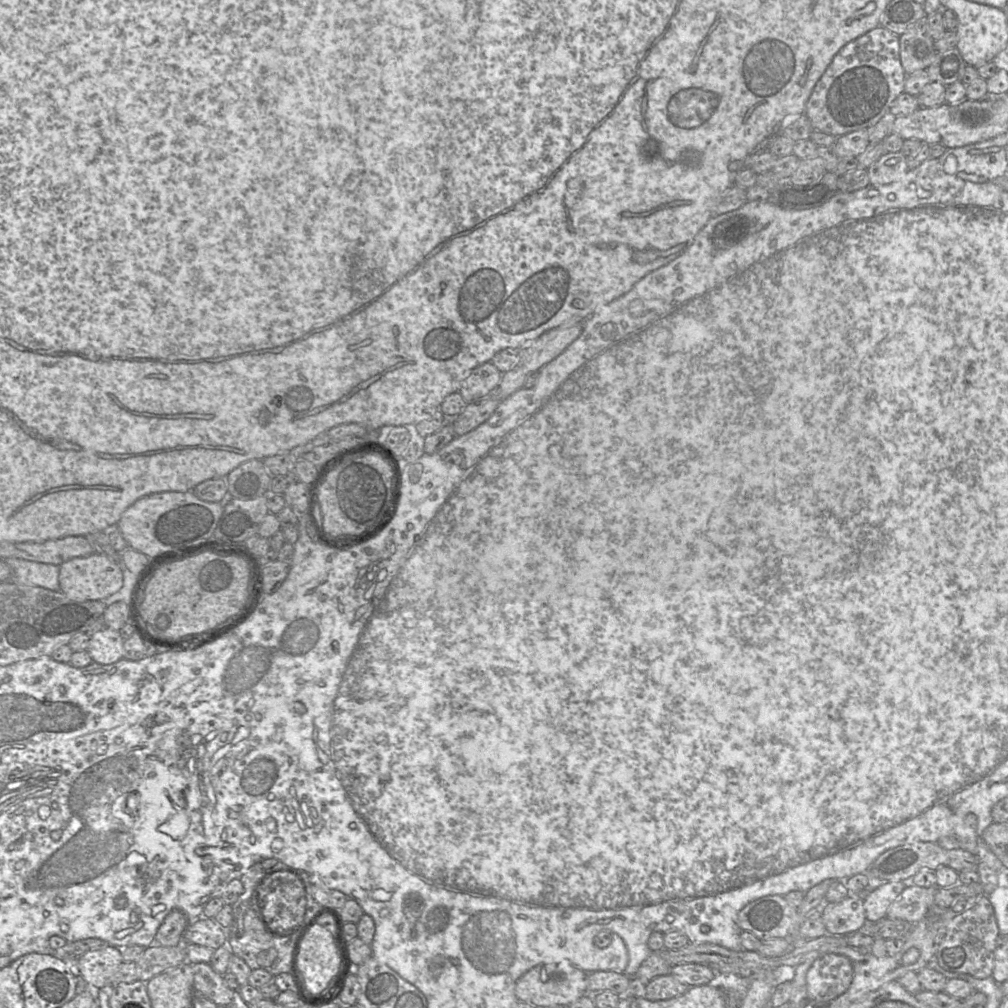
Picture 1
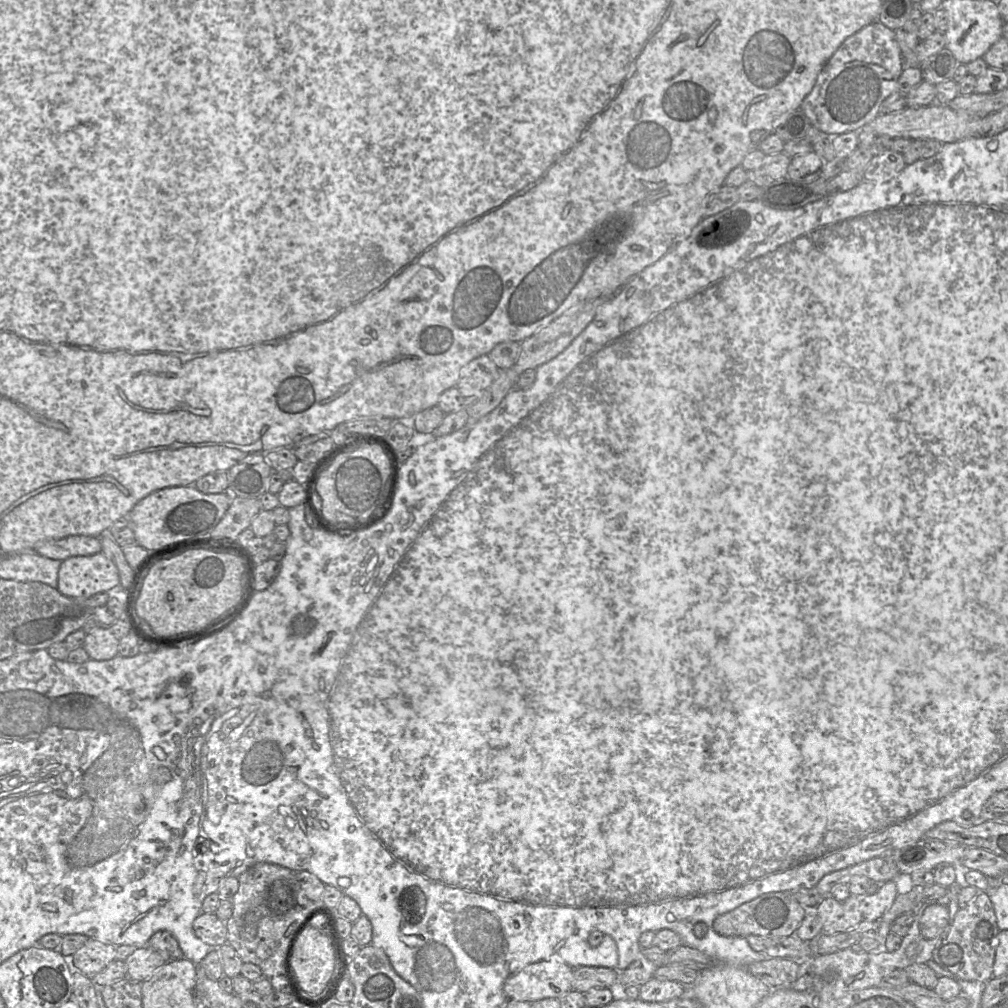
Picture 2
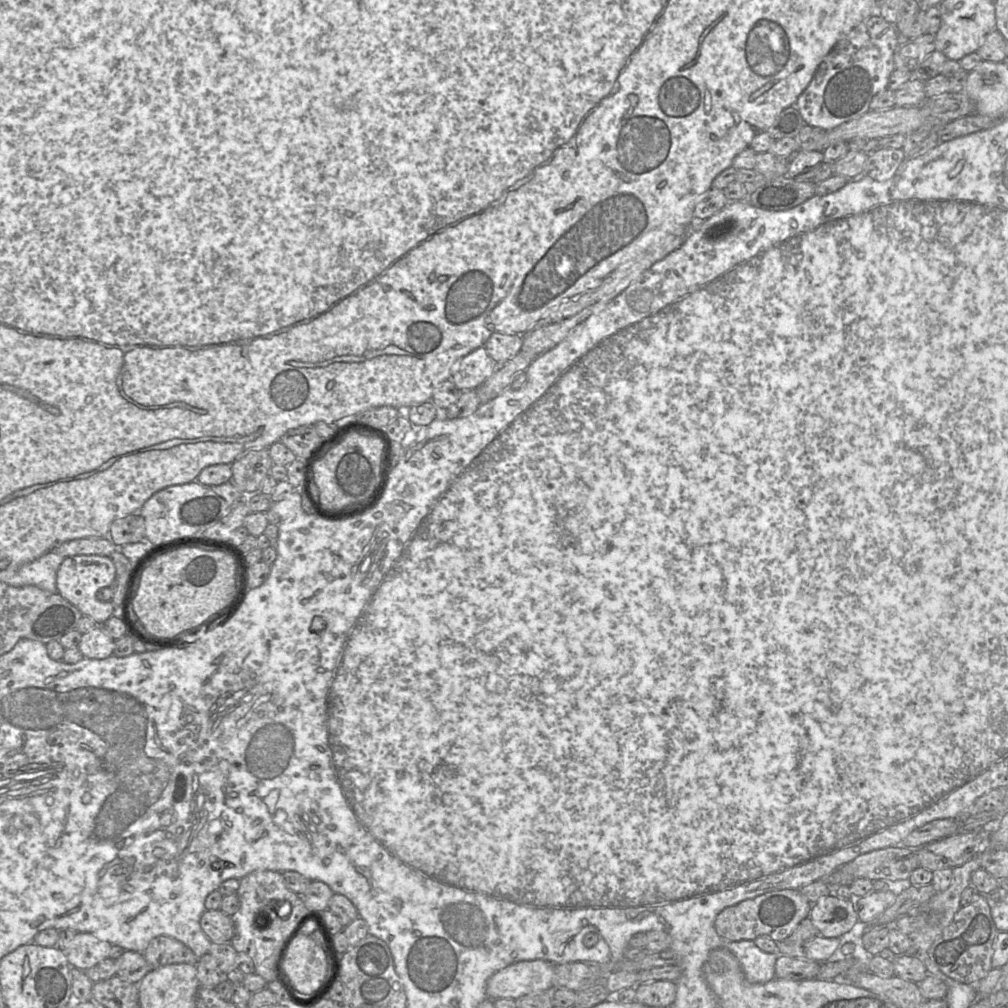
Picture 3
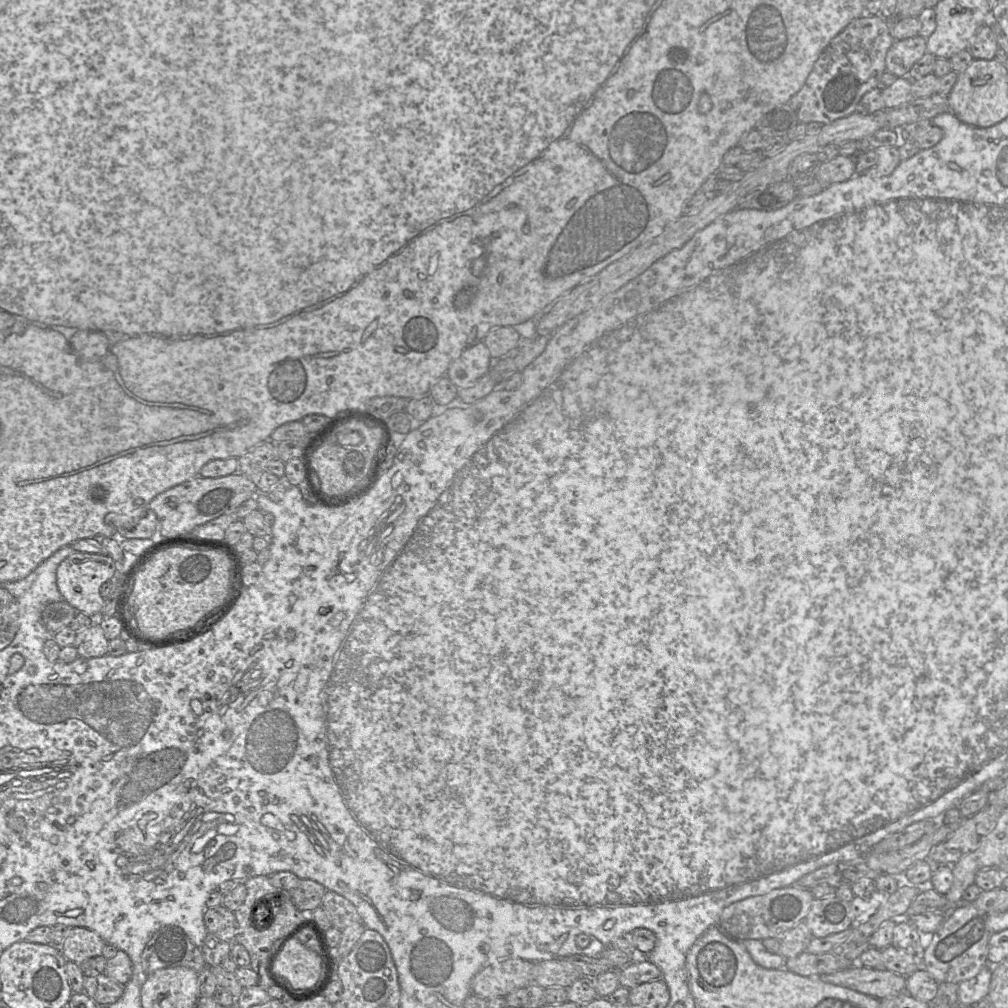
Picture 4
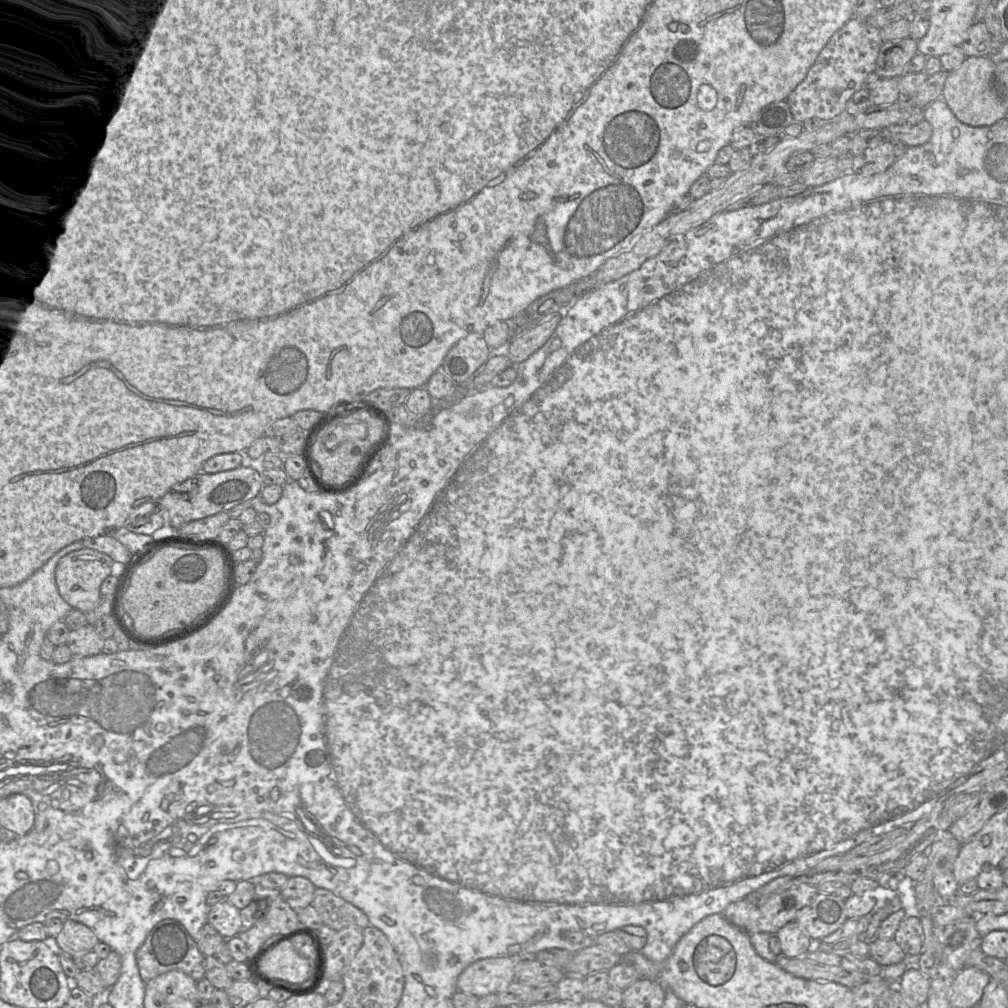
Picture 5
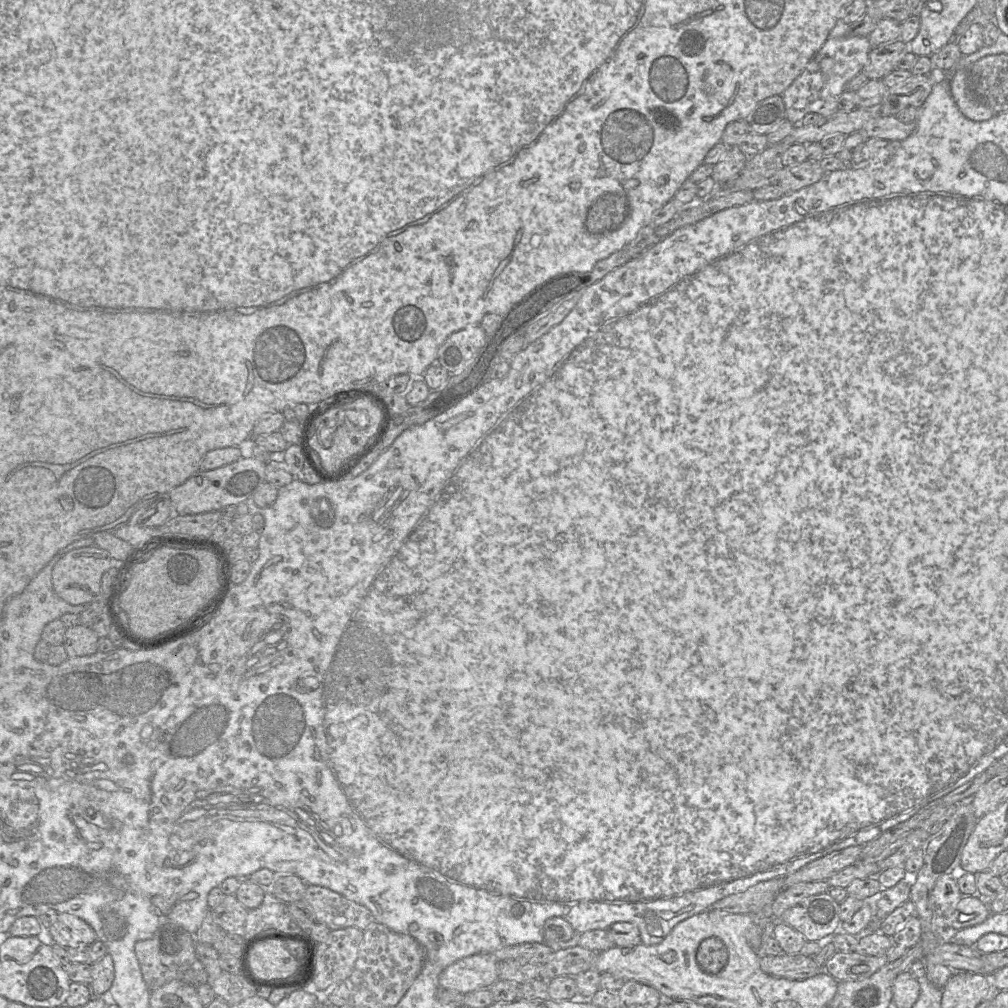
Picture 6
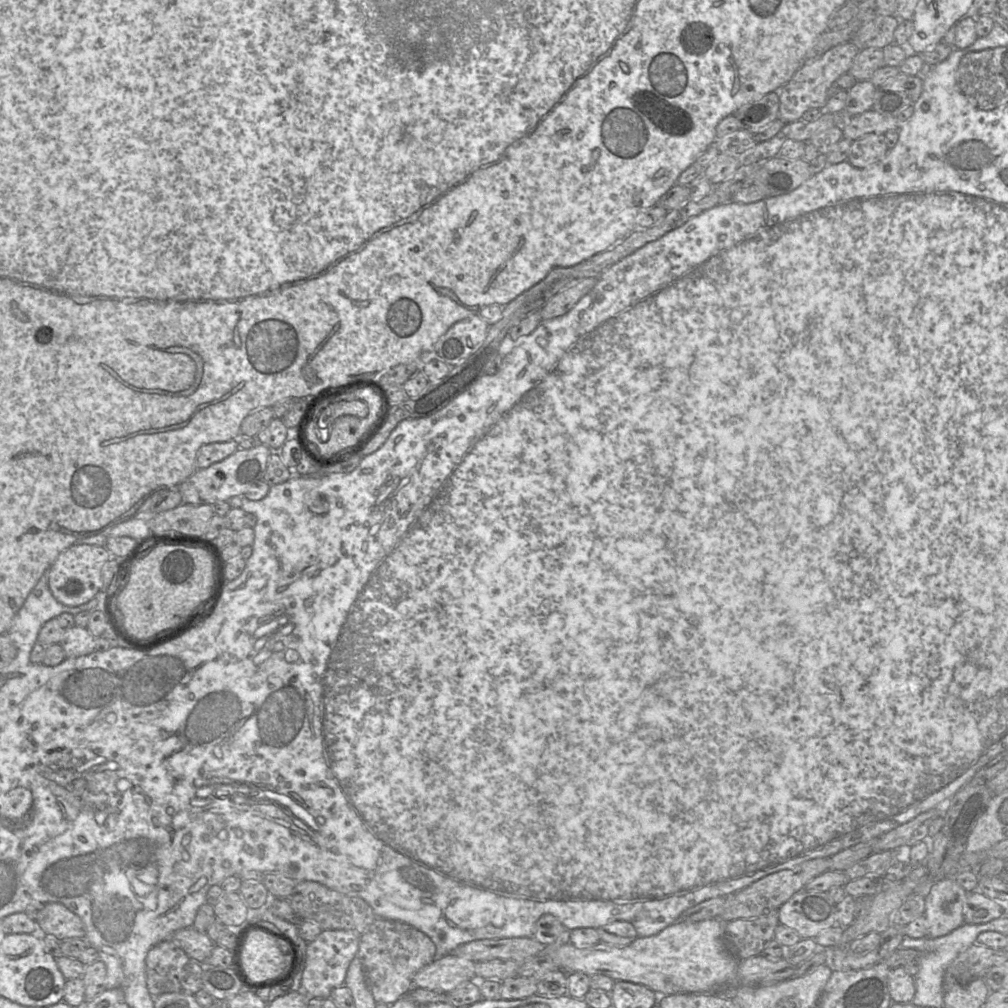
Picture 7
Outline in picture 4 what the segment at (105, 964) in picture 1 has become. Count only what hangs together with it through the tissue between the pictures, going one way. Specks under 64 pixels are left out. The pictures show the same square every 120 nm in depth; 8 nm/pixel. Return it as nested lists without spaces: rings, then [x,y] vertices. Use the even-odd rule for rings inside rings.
[[[71,927],[62,944],[63,956],[80,965],[89,958],[101,956],[106,942],[93,930]]]

